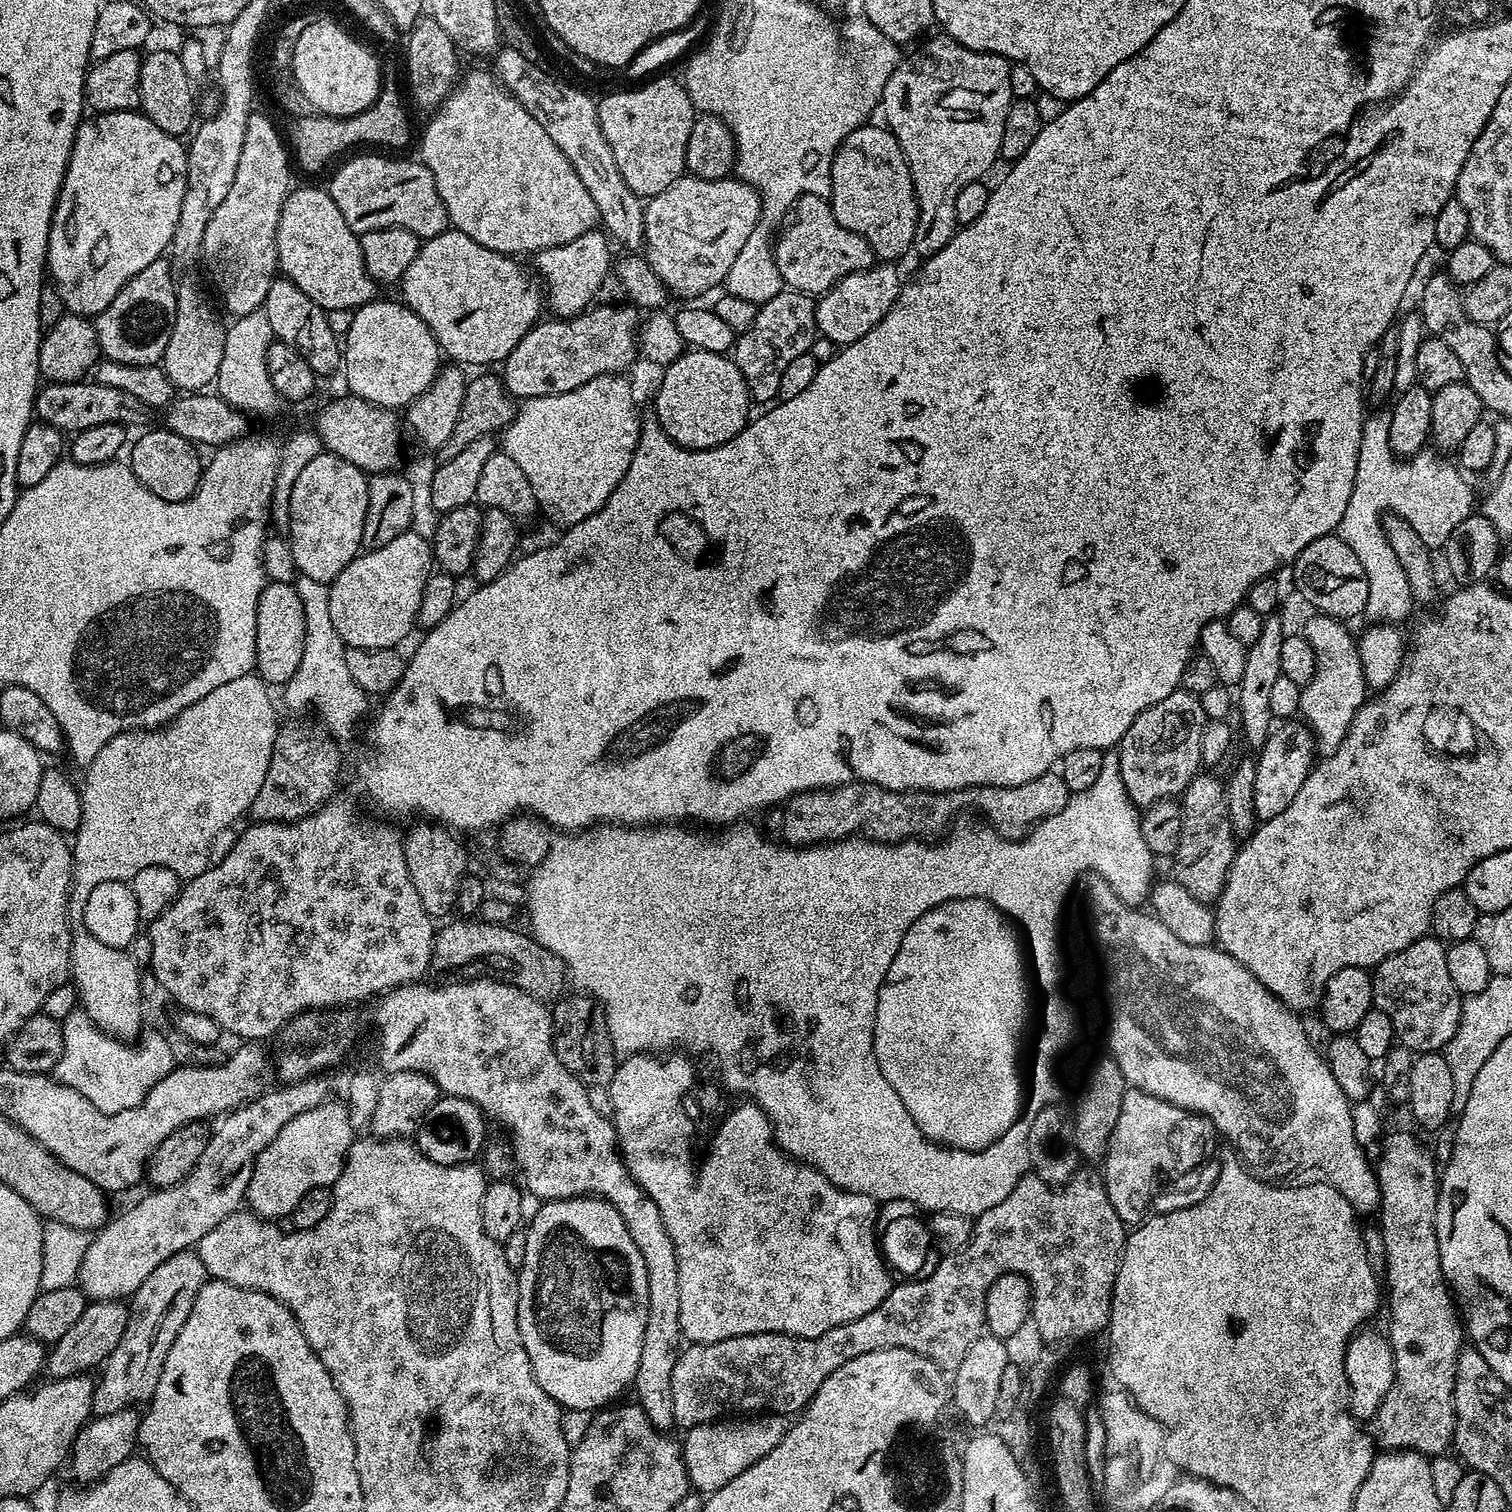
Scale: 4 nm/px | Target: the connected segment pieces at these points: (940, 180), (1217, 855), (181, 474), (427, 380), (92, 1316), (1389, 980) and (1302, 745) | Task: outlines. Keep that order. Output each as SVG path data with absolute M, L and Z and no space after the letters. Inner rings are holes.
M939 34L928 40L917 52L901 59L890 74L882 90L878 108L884 111L883 123L892 132L905 152L906 162L912 171L913 190L917 198L917 228L911 251L927 258L938 254L958 230L954 205L962 186L971 180L979 180L992 168L995 160L1001 159L1000 147L1006 126L1006 110L1013 102L1010 90L1012 64L993 52L979 52L962 46L947 34Z
M1198 774L1184 787L1180 810L1180 837L1176 852L1170 858L1171 879L1187 890L1198 902L1215 905L1228 880L1228 871L1238 851L1232 824L1228 818L1226 784L1216 776Z
M157 426L153 432L144 432L135 440L136 437L130 444L130 467L138 482L142 482L142 486L146 486L150 494L158 494L158 498L166 502L182 502L196 493L202 471L202 459L200 460L199 454L196 453L199 452L197 445L169 432L163 426Z
M383 298L369 300L361 308L355 309L351 316L348 333L343 333L342 336L342 373L344 372L344 380L348 383L347 391L383 408L407 409L432 384L442 367L442 353L434 334L426 322L422 322L422 318L418 318L418 314L414 314L403 302L395 304L394 301Z
M93 1300L85 1303L82 1318L62 1334L51 1345L46 1356L46 1372L51 1379L61 1380L70 1376L91 1373L91 1368L99 1369L109 1354L118 1346L128 1321L128 1304L124 1300Z
M1431 934L1418 938L1406 950L1390 954L1371 973L1372 1002L1394 1026L1397 1041L1414 1054L1440 1052L1460 1025L1462 997L1446 966L1445 941Z
M1284 722L1269 735L1265 744L1258 750L1256 760L1256 773L1254 774L1254 810L1257 821L1263 822L1282 814L1290 802L1302 790L1302 782L1314 767L1314 741L1308 730L1307 724L1303 722Z

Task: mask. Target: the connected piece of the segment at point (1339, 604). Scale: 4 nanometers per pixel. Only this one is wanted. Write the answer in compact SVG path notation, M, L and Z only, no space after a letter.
M1339 535L1323 536L1310 542L1310 546L1292 561L1290 571L1301 598L1319 615L1352 622L1356 615L1359 617L1363 613L1368 593L1366 570L1362 570L1362 562L1358 562L1354 550L1350 550Z

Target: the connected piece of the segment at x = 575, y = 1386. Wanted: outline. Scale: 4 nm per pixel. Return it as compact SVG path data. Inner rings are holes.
M575 1196L569 1200L550 1200L539 1205L540 1209L526 1224L526 1256L518 1270L520 1301L518 1302L518 1330L522 1334L522 1342L526 1346L526 1354L530 1358L530 1366L538 1386L554 1398L564 1410L582 1410L592 1412L611 1405L616 1395L624 1387L631 1385L638 1370L638 1358L642 1358L642 1334L646 1334L646 1318L648 1317L648 1299L650 1290L646 1282L646 1262L634 1242L630 1238L630 1230L626 1230L626 1222L622 1214L608 1200L595 1196Z

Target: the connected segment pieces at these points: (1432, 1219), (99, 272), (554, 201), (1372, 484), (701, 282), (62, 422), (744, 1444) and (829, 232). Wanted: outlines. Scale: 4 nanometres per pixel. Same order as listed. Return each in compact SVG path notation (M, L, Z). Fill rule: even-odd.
M1392 1132L1383 1137L1382 1143L1379 1145L1380 1148L1380 1161L1377 1159L1375 1161L1374 1167L1376 1170L1376 1181L1378 1182L1378 1186L1380 1187L1380 1207L1378 1209L1378 1217L1380 1216L1380 1221L1378 1221L1378 1227L1380 1229L1380 1233L1382 1234L1382 1242L1384 1243L1384 1257L1386 1258L1386 1266L1384 1267L1382 1273L1383 1283L1386 1285L1386 1308L1388 1304L1388 1316L1392 1319L1392 1329L1387 1330L1386 1336L1388 1340L1391 1341L1391 1346L1393 1350L1393 1370L1396 1372L1394 1374L1394 1382L1390 1386L1390 1390L1386 1394L1386 1398L1382 1398L1382 1406L1378 1411L1376 1411L1376 1419L1374 1421L1374 1427L1376 1427L1376 1432L1374 1431L1374 1440L1377 1445L1381 1449L1384 1450L1395 1450L1397 1448L1409 1448L1410 1450L1414 1450L1415 1452L1421 1452L1423 1456L1433 1457L1433 1456L1442 1456L1445 1455L1449 1451L1450 1445L1452 1444L1452 1435L1454 1434L1454 1430L1456 1429L1456 1415L1454 1414L1454 1382L1456 1381L1456 1363L1458 1362L1458 1358L1460 1357L1461 1348L1465 1347L1466 1344L1466 1329L1462 1323L1462 1317L1458 1311L1458 1305L1448 1287L1448 1283L1444 1280L1444 1275L1442 1274L1442 1262L1440 1261L1440 1255L1438 1254L1438 1234L1436 1233L1436 1194L1438 1191L1438 1164L1436 1168L1436 1160L1432 1157L1432 1152L1427 1148L1426 1145L1423 1144L1422 1141L1419 1140L1418 1137L1415 1136L1412 1132Z
M139 110L101 112L91 118L85 119L76 131L70 162L56 199L46 272L71 315L95 318L114 302L118 290L138 270L146 270L150 262L161 259L169 251L186 192L187 151L177 137L158 130Z
M480 68L474 69L473 72L465 71L456 87L452 89L451 94L438 105L431 116L432 121L425 126L424 137L420 140L418 156L428 167L430 174L434 174L434 186L438 186L438 194L442 194L442 202L446 206L449 225L455 231L466 234L466 238L474 238L474 242L478 242L490 250L515 257L520 254L516 252L535 254L549 247L553 248L554 246L562 246L566 242L574 242L574 238L582 238L582 234L593 231L597 227L597 217L592 215L596 212L596 203L594 198L590 198L586 186L582 186L582 178L578 178L578 174L574 172L574 166L570 166L570 158L566 158L566 154L562 154L562 150L558 150L558 146L554 146L550 134L546 134L546 130L542 130L542 126L538 126L538 118L534 118L534 114L530 114L530 110L526 110L526 106L522 106L522 102L518 102L518 98L514 98L508 93L508 89L496 79L491 71L483 72Z
M1376 410L1364 422L1358 466L1355 468L1354 490L1346 510L1352 508L1354 500L1366 504L1360 508L1362 520L1372 520L1372 524L1382 523L1382 513L1404 519L1418 532L1418 536L1429 548L1440 548L1454 528L1465 516L1454 518L1454 508L1448 508L1448 500L1474 500L1474 496L1464 496L1464 486L1468 480L1461 474L1457 465L1439 460L1432 450L1419 452L1416 456L1398 458L1390 446L1390 418L1388 412ZM1380 511L1383 511L1380 513Z
M687 174L675 180L662 194L651 197L644 205L643 255L649 266L662 278L669 293L680 296L700 296L711 288L720 288L734 266L734 258L742 250L746 238L754 234L760 223L760 196L747 182L739 178L703 180Z
M95 382L45 383L37 391L34 412L39 423L54 426L65 434L90 430L90 426L102 426L102 422L133 426L146 415L144 404L138 402L134 394L126 394L126 390L114 390L114 386L102 386Z
M748 1414L743 1418L721 1418L715 1422L695 1424L682 1436L684 1465L688 1483L697 1493L711 1494L726 1482L738 1478L742 1470L750 1470L758 1458L766 1458L788 1433L790 1424L780 1414Z
M806 194L796 201L796 207L787 217L786 223L779 229L772 245L772 256L778 266L778 274L782 274L785 285L793 292L805 292L813 298L819 298L830 291L839 280L855 272L871 268L877 263L876 253L872 251L866 238L852 230L846 229L832 213L832 205L823 196Z

